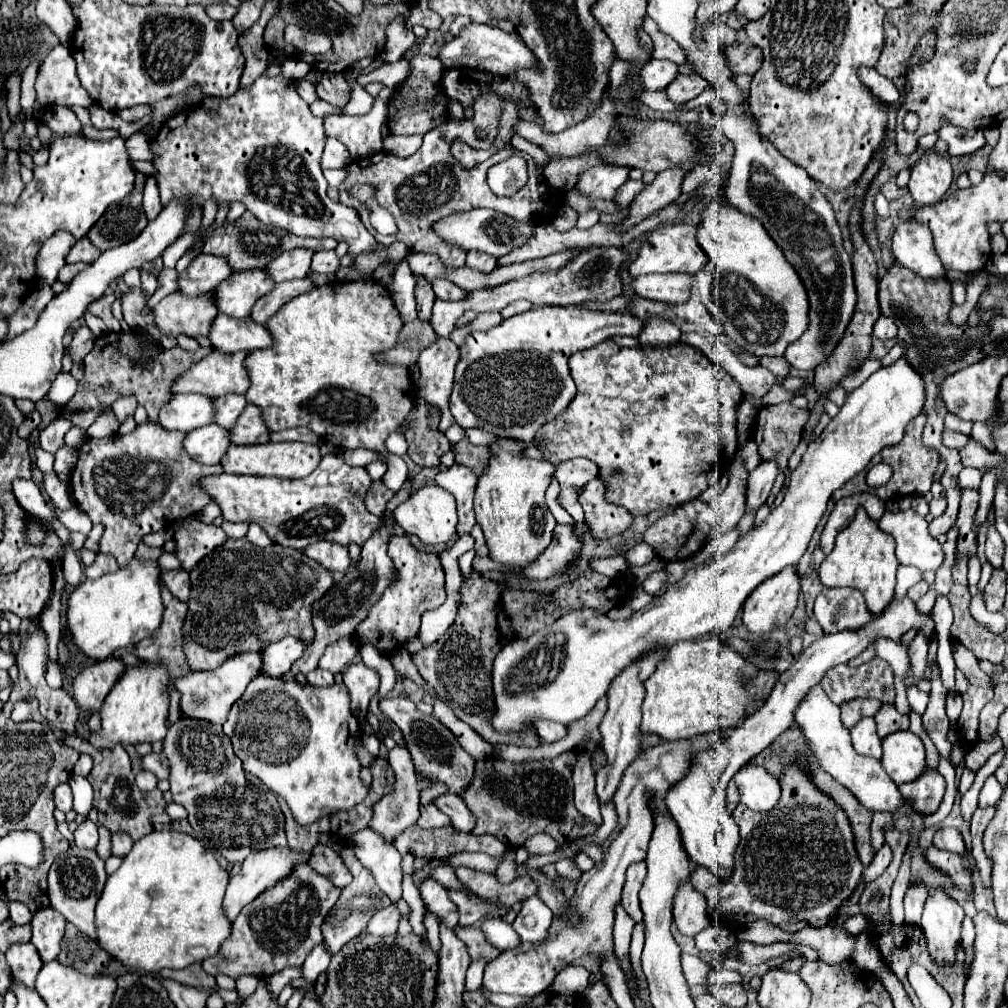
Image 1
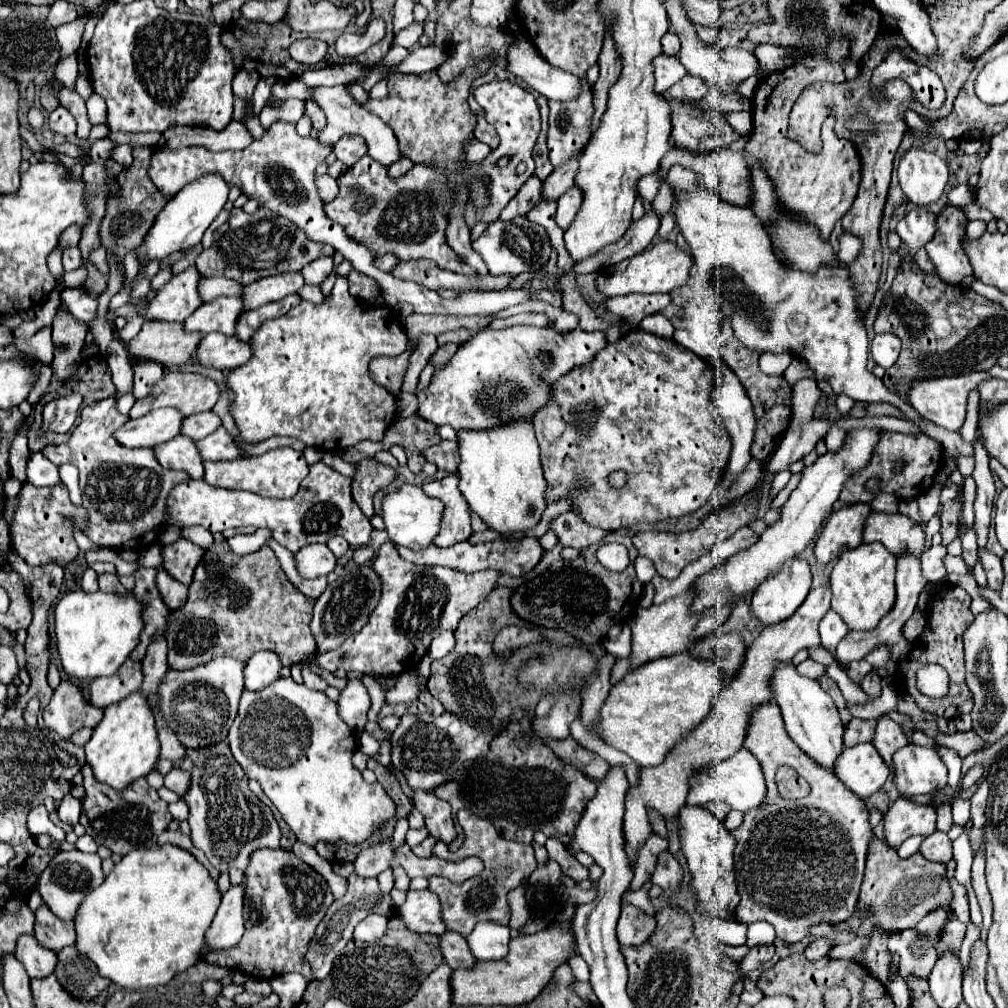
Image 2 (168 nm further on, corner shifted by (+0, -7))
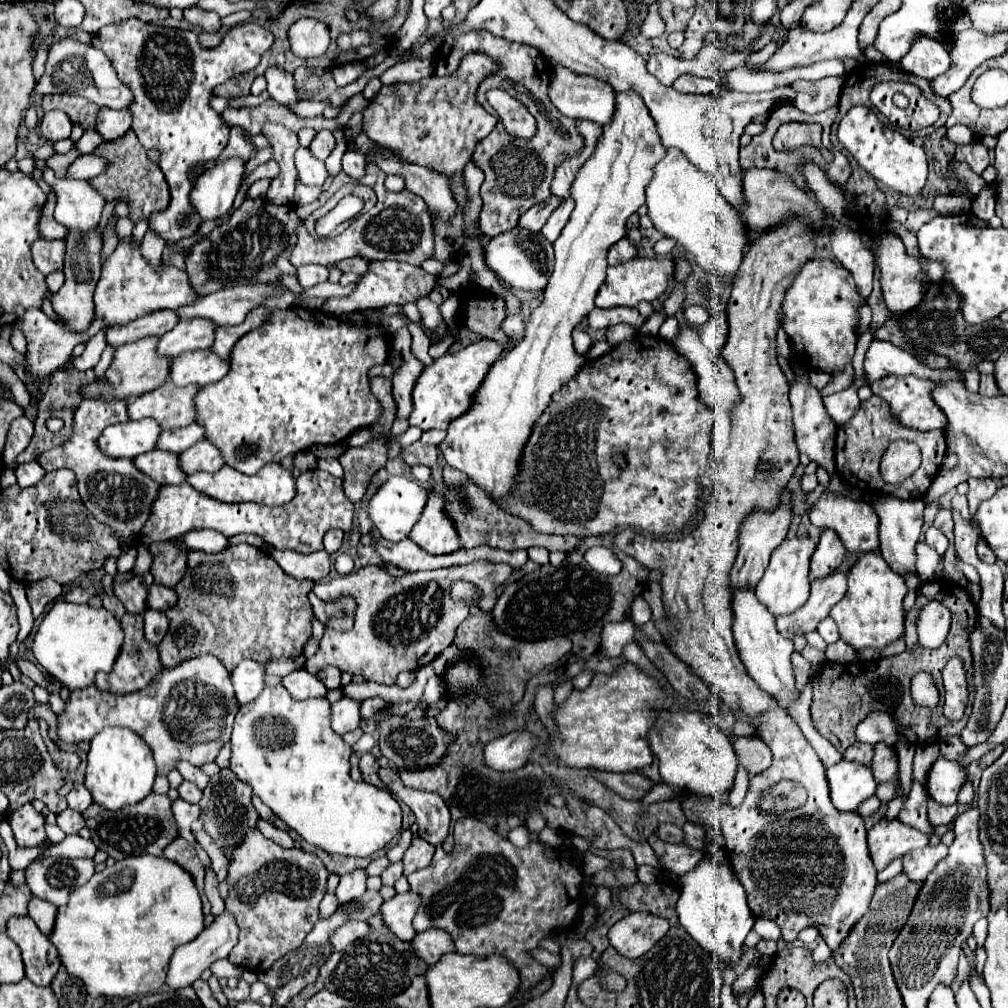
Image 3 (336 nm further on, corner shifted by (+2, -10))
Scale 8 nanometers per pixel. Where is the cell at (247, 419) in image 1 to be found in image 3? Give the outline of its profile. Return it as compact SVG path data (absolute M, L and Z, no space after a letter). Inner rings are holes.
M201 439L199 443L195 443L193 447L189 447L179 455L179 465L187 475L193 475L197 471L215 473L217 469L223 467L223 459L217 447L213 447L207 439Z

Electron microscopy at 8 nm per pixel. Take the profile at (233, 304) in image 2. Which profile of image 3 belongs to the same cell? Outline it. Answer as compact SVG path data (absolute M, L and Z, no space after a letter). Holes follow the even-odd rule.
M191 319L177 323L169 333L161 335L157 343L157 355L173 359L185 351L201 351L213 345L215 325L207 319Z

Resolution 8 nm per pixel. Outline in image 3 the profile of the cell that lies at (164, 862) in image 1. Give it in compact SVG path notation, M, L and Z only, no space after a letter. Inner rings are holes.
M139 855L139 857L127 857L123 861L117 861L113 867L107 867L101 873L95 873L85 885L77 887L77 891L73 891L69 895L69 903L65 907L57 909L57 919L53 925L53 931L49 935L49 941L57 947L57 957L61 961L61 965L65 967L65 971L71 977L77 977L83 981L85 989L89 991L89 995L93 997L139 997L139 995L149 995L149 993L157 993L163 983L165 983L165 975L167 975L167 963L175 951L175 947L193 941L199 933L203 931L203 913L201 913L201 897L197 893L197 887L191 879L191 875L183 869L177 867L177 863L173 861L165 861L163 857L153 857L153 855Z

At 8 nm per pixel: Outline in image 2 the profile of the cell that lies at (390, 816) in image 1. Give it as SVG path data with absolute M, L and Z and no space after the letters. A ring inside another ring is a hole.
M385 838L377 844L369 844L369 848L361 850L361 854L357 856L355 864L355 872L361 876L377 876L379 872L387 870L389 864L393 860L393 844L391 838Z

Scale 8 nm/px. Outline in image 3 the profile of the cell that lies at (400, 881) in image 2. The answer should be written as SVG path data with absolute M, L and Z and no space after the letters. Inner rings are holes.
M391 863L383 873L381 873L381 881L383 885L393 885L399 877L403 875L403 863Z

